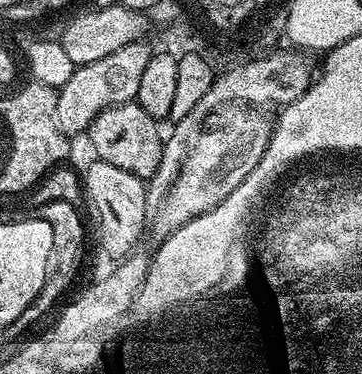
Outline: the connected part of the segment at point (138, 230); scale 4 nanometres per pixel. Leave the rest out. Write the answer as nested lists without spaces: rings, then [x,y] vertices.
[[[100,160],[83,171],[83,191],[88,205],[93,205],[93,222],[97,225],[97,242],[110,254],[113,260],[121,260],[134,253],[141,233],[147,230],[147,186],[142,178],[131,172],[123,172],[123,168],[115,168],[115,164],[107,164]]]

